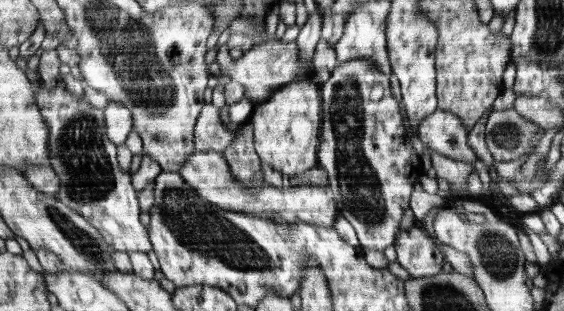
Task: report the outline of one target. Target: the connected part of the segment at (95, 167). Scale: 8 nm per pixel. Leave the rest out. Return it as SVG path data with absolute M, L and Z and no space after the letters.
M40 81L35 83L34 90L43 117L47 125L50 126L50 166L61 180L59 191L54 194L55 199L77 211L86 221L99 229L110 247L119 251L149 253L151 249L154 249L150 230L139 219L141 211L139 211L139 201L135 195L131 174L123 173L117 165L115 145L106 133L105 113L91 106L89 102L84 100L84 96L79 99L75 98L73 93L65 89L63 85L48 87L43 81Z

